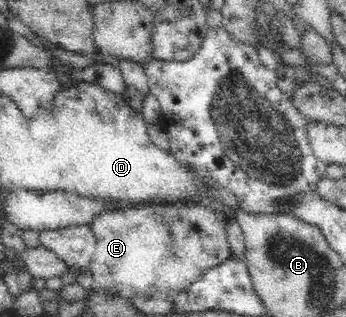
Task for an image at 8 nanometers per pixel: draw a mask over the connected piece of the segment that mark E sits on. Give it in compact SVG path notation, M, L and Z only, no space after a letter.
M143 204L142 206L128 206L127 208L119 210L108 210L104 214L97 215L90 223L92 232L96 237L96 250L87 268L88 272L92 275L93 283L91 288L92 290L98 288L108 289L112 293L127 299L132 298L133 294L137 294L138 296L146 296L146 298L149 299L162 298L162 300L168 300L168 298L172 298L177 294L175 291L176 289L187 287L202 273L212 267L218 266L229 257L229 254L232 252L230 252L230 247L227 241L226 224L227 222L224 222L224 218L218 218L216 213L209 212L208 209L193 206L172 206L171 204Z

